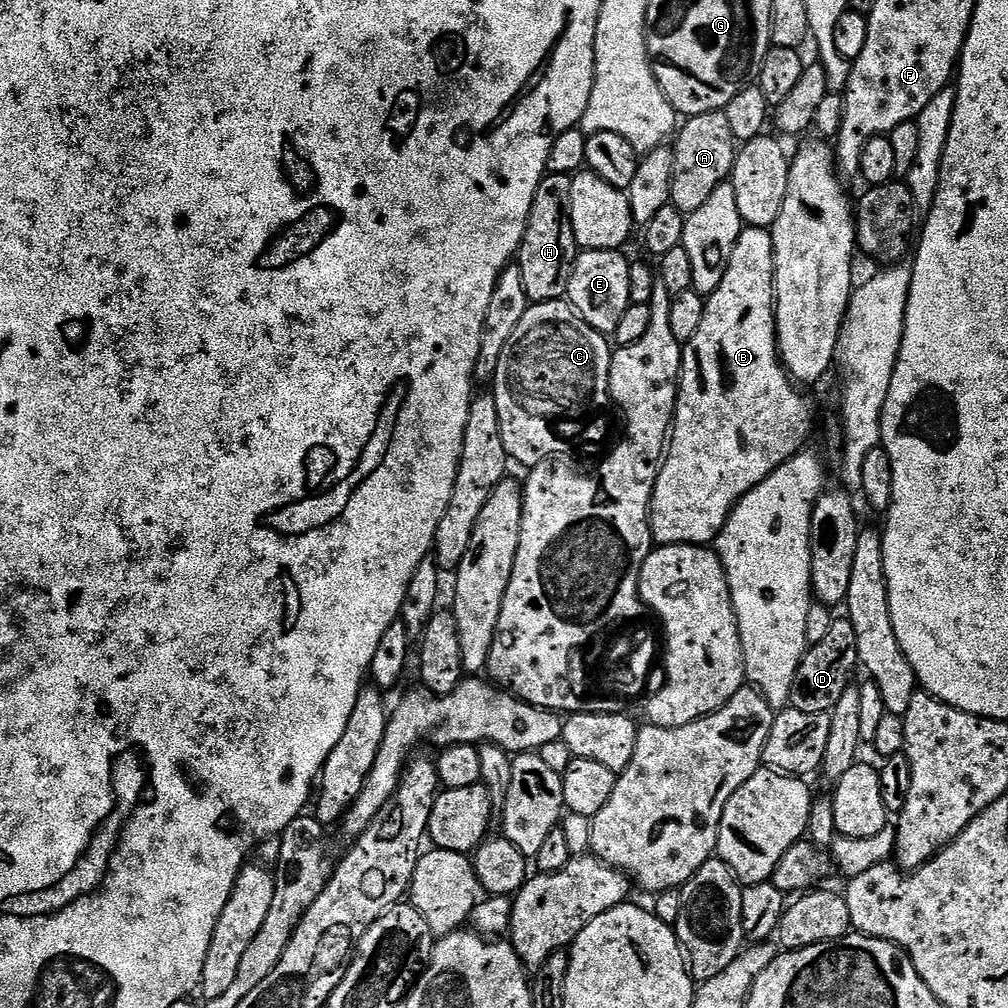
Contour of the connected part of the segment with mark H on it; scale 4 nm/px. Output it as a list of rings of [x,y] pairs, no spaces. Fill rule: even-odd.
[[[545,175],[538,186],[538,194],[534,194],[534,206],[530,206],[530,218],[520,243],[518,263],[522,270],[522,286],[526,286],[526,294],[532,304],[562,300],[568,294],[570,274],[574,274],[578,255],[574,222],[570,218],[571,185],[572,176]]]

